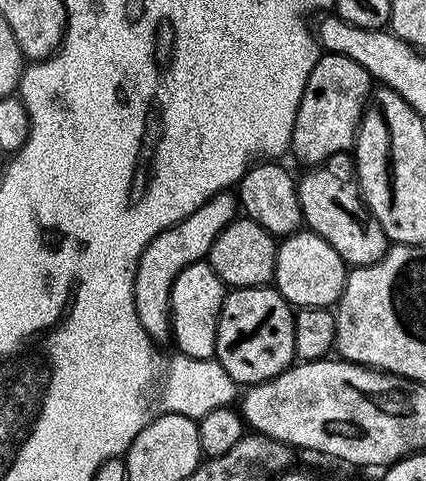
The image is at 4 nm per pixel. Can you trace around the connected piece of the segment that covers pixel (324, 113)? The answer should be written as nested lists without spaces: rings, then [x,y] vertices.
[[[325,53],[313,67],[302,93],[291,136],[291,153],[304,166],[315,167],[341,151],[347,152],[354,146],[373,89],[373,78],[359,63],[347,56]]]

